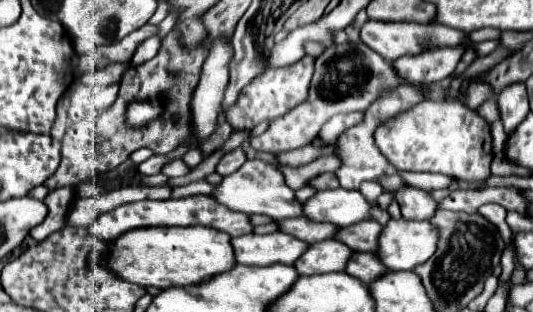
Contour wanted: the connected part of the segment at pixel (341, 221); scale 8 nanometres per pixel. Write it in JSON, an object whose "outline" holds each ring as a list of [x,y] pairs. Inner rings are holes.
{"outline":[[[324,190],[306,202],[306,218],[314,222],[334,222],[336,226],[350,226],[362,220],[376,220],[386,224],[390,214],[378,204],[370,204],[358,190]]]}

